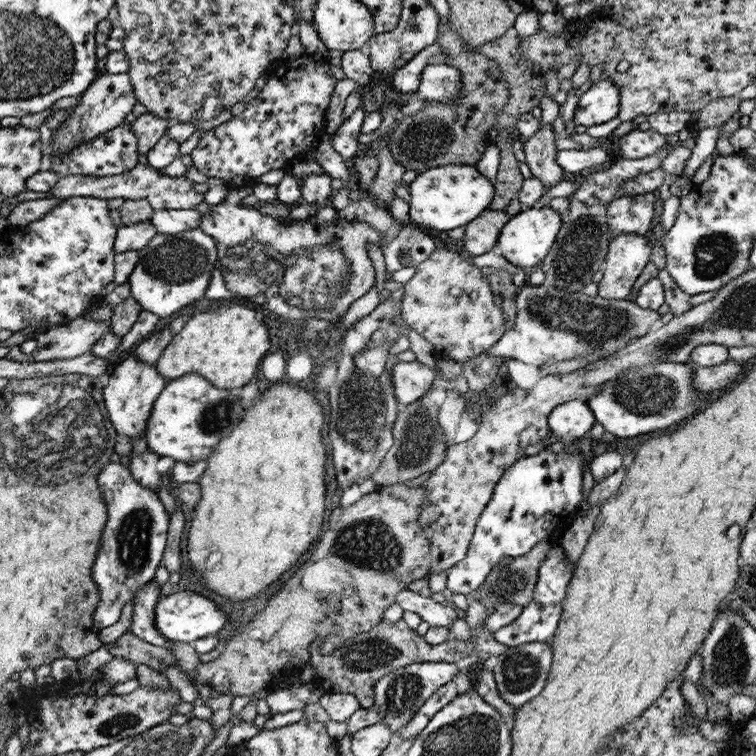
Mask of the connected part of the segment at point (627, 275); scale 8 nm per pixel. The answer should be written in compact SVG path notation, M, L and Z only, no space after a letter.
M618 234L609 240L606 269L597 284L597 294L612 300L629 297L652 256L652 243L645 235Z

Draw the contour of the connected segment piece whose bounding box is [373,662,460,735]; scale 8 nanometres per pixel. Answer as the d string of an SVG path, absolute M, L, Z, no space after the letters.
M421 662L400 667L389 672L375 687L375 704L382 723L386 724L392 731L393 735L400 732L400 728L404 728L414 714L427 704L427 701L437 692L444 684L452 681L460 668L459 663L446 662Z

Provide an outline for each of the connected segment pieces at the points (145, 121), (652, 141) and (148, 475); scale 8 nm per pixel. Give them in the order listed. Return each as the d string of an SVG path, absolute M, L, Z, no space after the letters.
M144 114L139 118L132 118L130 121L134 129L135 136L139 142L139 153L149 155L150 151L169 130L171 124L163 117L155 116L154 114Z
M638 128L616 139L616 142L620 146L622 159L640 159L654 156L667 144L667 139L654 130Z
M130 440L132 444L131 459L129 468L137 480L139 480L148 488L160 488L162 482L162 474L156 471L156 462L158 455L152 450L146 448L144 443L138 440Z

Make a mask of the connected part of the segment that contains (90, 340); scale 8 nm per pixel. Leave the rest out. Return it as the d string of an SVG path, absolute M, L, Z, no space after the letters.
M89 317L43 328L36 336L38 347L31 354L32 361L72 359L90 353L94 342L108 333L112 333L108 322Z

